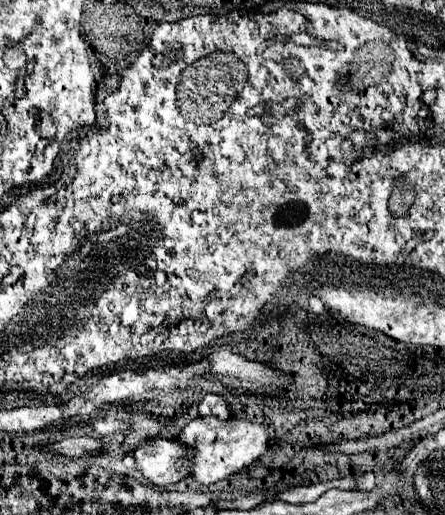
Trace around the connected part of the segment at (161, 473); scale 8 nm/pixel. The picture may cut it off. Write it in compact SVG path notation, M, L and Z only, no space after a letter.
M151 440L143 446L139 446L135 452L135 462L143 474L143 478L149 484L155 486L169 486L187 476L187 472L177 472L175 462L191 450L181 446L177 440Z

